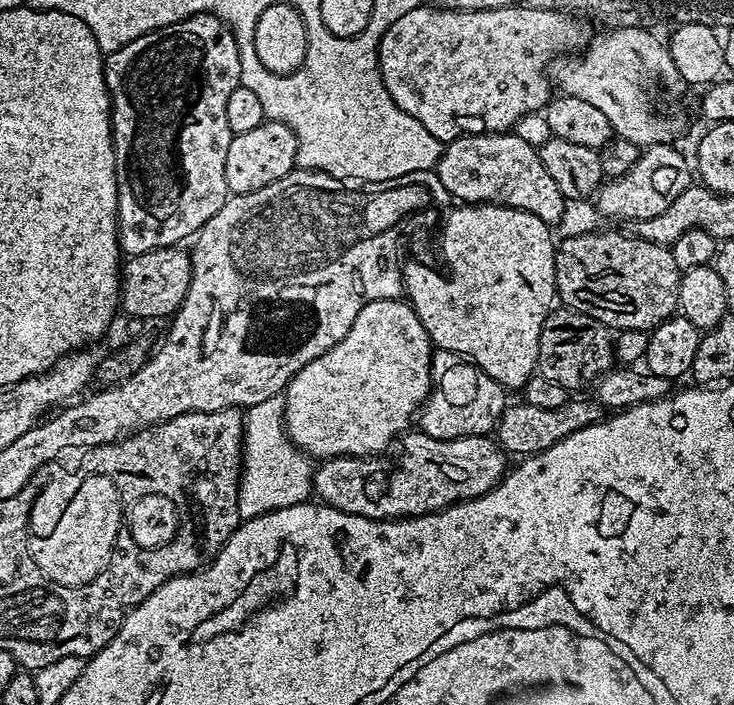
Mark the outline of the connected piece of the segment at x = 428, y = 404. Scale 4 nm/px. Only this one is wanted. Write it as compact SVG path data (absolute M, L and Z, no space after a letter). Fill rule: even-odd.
M468 366L464 372L464 380L468 384L459 384L454 377L448 376L444 381L437 383L432 391L428 393L428 399L424 401L418 413L418 428L421 432L427 432L430 436L439 436L442 440L453 440L459 436L469 435L468 428L473 424L473 429L491 429L496 421L500 419L502 403L500 395L502 389L497 380L481 379L481 384L472 384L478 377L475 367ZM456 408L456 412L454 411ZM484 427L484 428L480 428ZM440 428L444 428L440 430Z

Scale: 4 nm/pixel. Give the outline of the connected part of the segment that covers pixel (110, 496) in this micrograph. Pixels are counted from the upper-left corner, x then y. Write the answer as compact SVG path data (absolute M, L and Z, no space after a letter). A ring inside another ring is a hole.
M89 473L81 487L56 532L28 542L28 552L44 577L58 585L79 589L107 571L116 538L119 539L123 527L123 500L112 479Z

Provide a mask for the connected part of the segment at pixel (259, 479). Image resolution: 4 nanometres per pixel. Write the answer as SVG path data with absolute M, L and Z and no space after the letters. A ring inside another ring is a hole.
M283 395L266 398L266 402L258 402L244 412L244 459L238 490L238 514L241 521L305 503L314 492L313 471L313 461L292 443L284 429Z

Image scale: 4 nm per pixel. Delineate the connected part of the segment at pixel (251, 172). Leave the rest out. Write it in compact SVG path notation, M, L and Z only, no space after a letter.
M265 119L263 124L254 126L254 130L246 130L246 134L235 134L230 142L230 150L226 150L226 186L234 196L250 194L254 190L262 190L262 186L270 186L270 182L278 182L278 178L286 178L296 168L298 142L294 130L277 120Z

